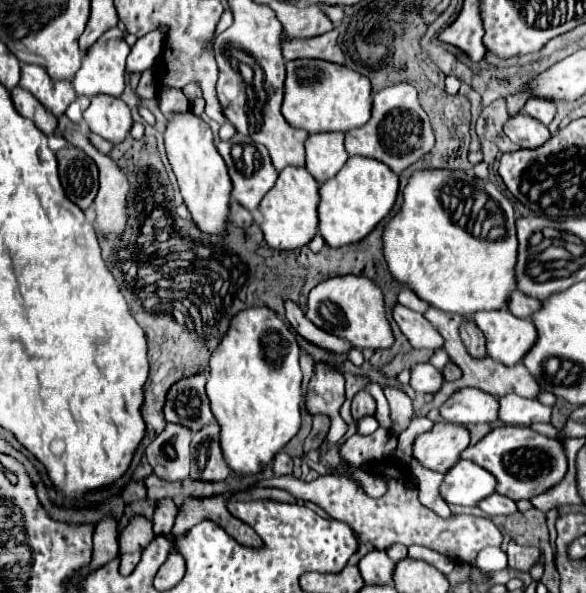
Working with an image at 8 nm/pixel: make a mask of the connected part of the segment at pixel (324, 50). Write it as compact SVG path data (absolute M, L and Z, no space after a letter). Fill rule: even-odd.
M331 30L323 36L315 36L313 40L283 40L283 56L285 60L297 58L315 58L333 64L345 66L345 54L337 44L339 32Z

